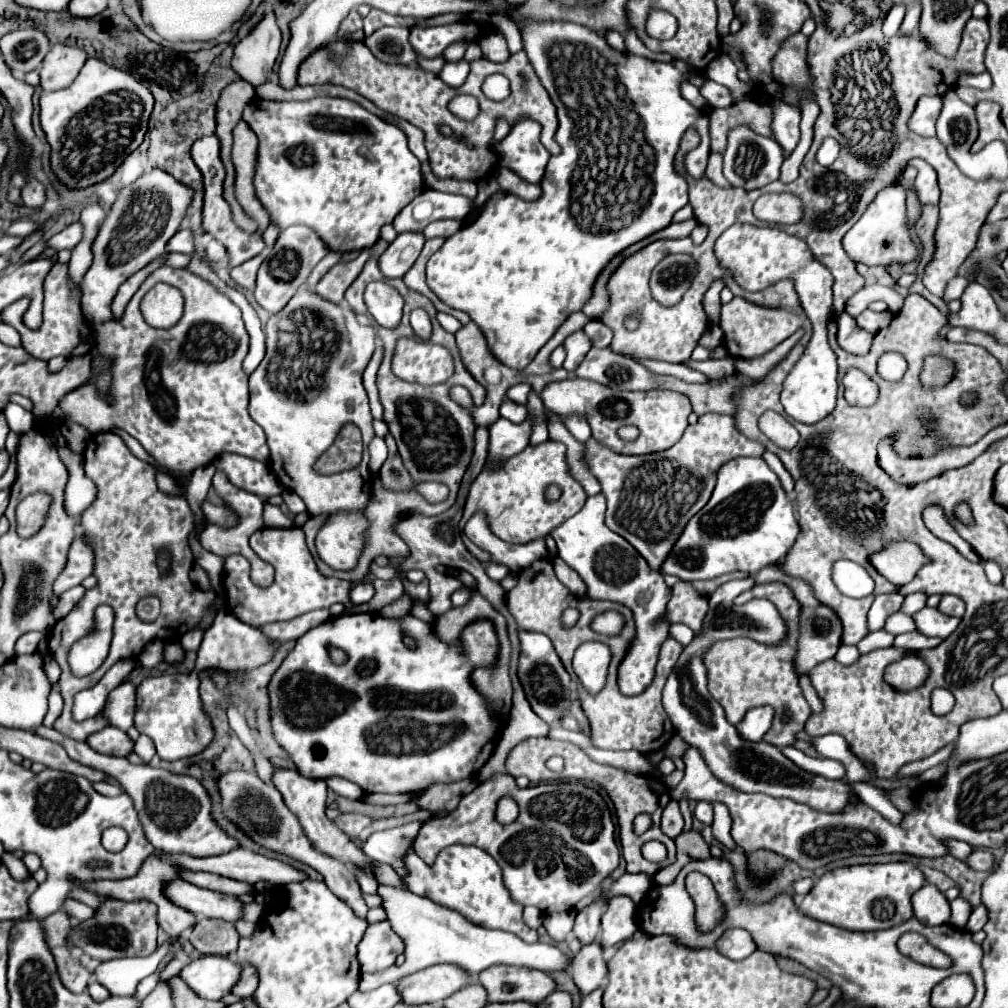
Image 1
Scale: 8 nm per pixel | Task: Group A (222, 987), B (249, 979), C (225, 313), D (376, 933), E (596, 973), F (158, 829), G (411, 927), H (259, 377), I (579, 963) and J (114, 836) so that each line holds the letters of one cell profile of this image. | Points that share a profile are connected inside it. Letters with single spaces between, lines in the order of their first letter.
A
B
C
D
E I
F
G
H
J

